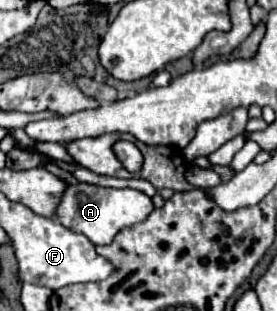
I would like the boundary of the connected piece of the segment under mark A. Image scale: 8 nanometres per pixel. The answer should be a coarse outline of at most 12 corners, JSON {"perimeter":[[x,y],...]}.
{"perimeter":[[70,185],[56,219],[110,245],[154,211],[136,189]]}

